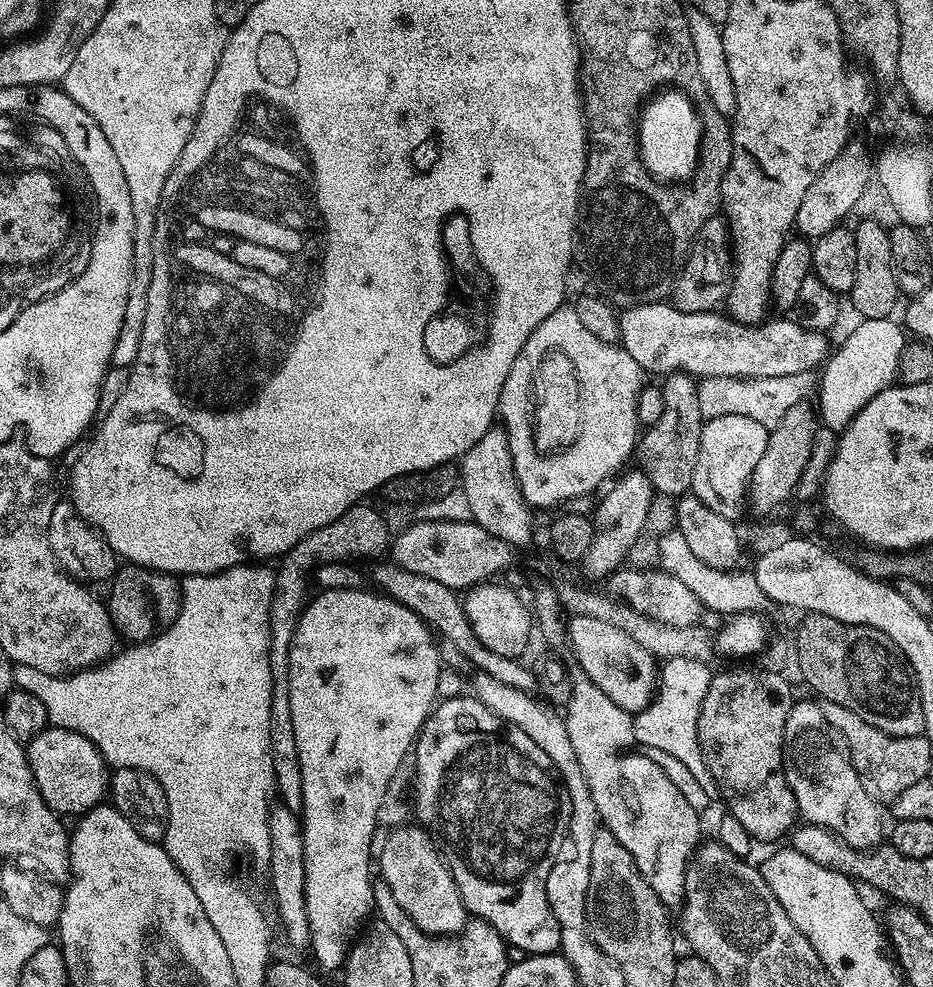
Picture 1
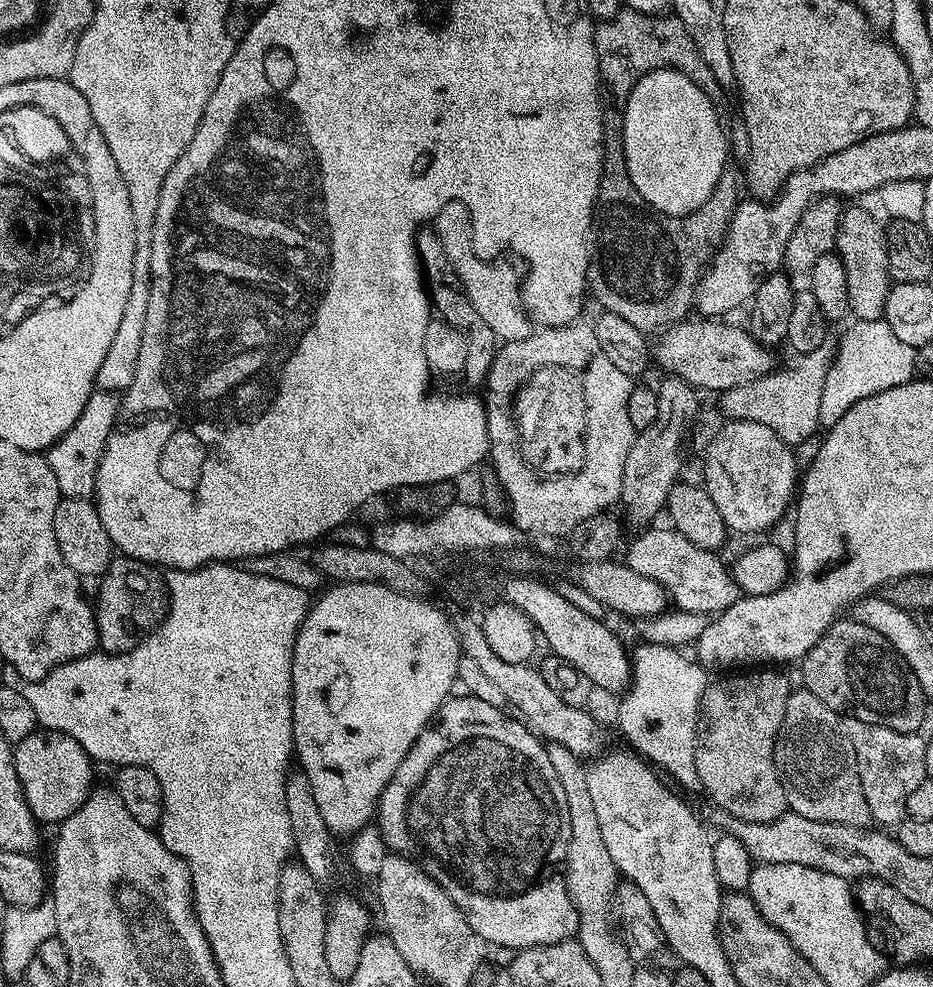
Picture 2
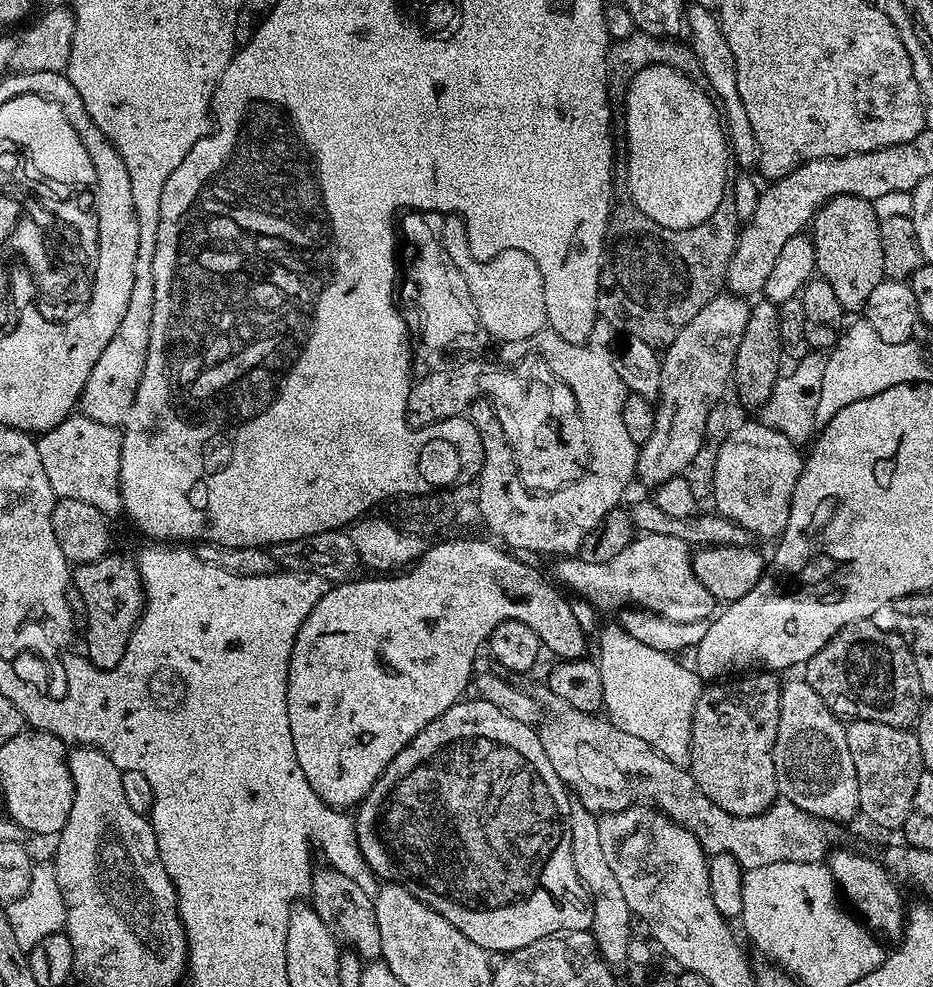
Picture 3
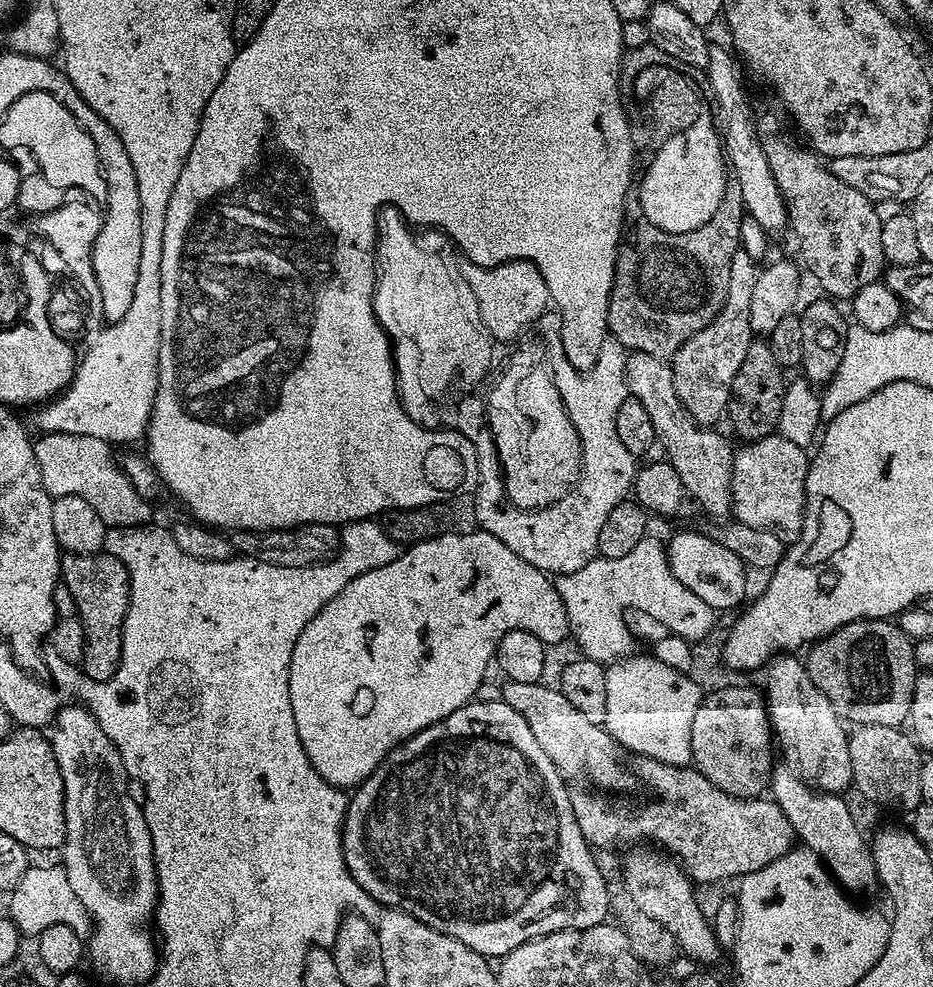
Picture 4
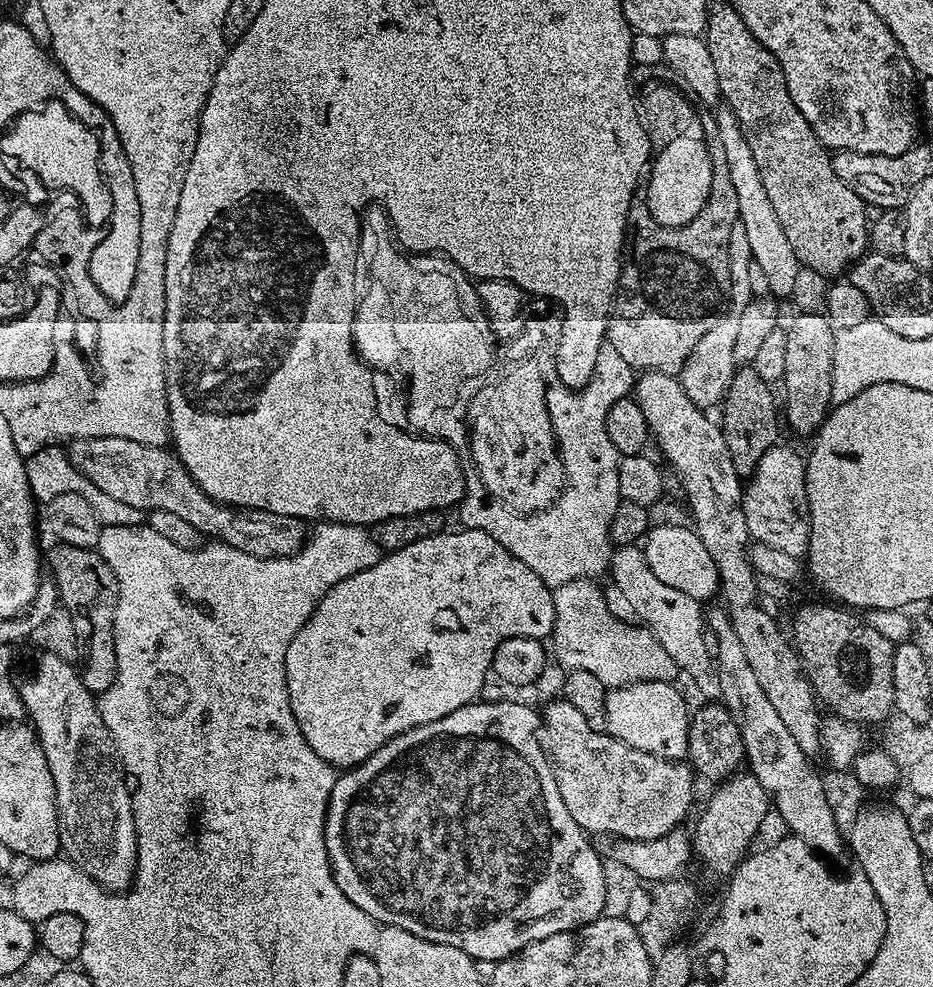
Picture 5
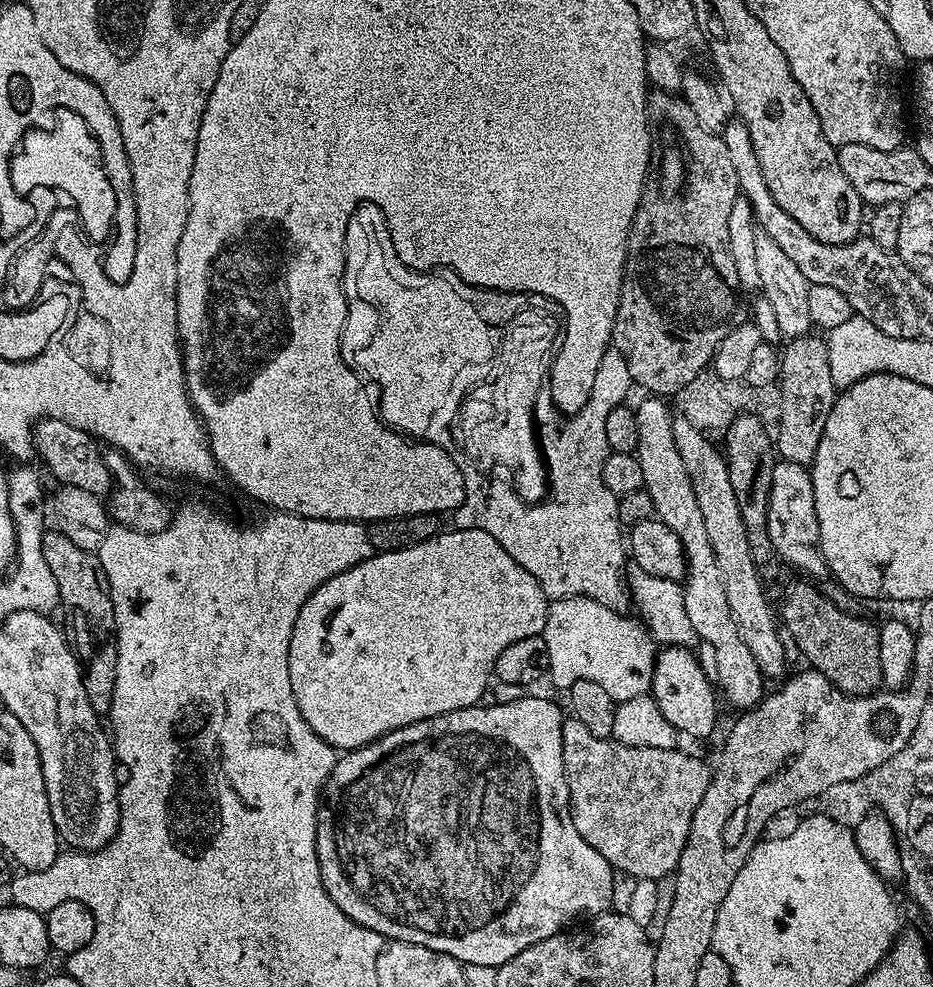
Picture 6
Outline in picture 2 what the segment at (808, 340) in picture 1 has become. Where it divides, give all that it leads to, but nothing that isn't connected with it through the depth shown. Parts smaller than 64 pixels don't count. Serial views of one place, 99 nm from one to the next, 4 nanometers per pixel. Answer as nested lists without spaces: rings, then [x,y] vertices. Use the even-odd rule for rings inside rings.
[[[712,318],[685,319],[679,324],[671,325],[659,333],[660,341],[654,344],[654,360],[661,364],[663,370],[669,376],[677,376],[680,380],[685,380],[697,390],[705,388],[708,392],[722,394],[739,384],[745,384],[751,380],[757,380],[773,371],[772,356],[767,347],[759,344],[757,340],[743,327],[735,328],[728,322],[717,322]]]

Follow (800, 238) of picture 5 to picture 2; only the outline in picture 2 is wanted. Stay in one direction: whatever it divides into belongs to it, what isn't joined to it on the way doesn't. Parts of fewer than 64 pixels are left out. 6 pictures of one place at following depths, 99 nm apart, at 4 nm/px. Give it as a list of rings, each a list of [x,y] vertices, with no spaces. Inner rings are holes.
[[[845,207],[840,214],[838,232],[836,234],[835,255],[839,256],[846,270],[846,294],[848,295],[848,311],[856,320],[879,320],[884,315],[884,306],[888,297],[890,277],[888,275],[888,255],[886,254],[885,225],[879,224],[877,217],[867,207]]]

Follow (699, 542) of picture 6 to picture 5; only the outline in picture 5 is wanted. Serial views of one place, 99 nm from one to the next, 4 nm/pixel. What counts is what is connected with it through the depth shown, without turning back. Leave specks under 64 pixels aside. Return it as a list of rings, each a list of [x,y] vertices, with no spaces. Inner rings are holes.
[[[723,607],[716,608],[707,613],[706,624],[710,629],[711,635],[716,635],[716,646],[714,642],[714,659],[717,668],[719,681],[722,686],[721,701],[728,713],[734,718],[738,730],[742,734],[744,743],[744,754],[746,757],[747,767],[750,769],[750,775],[758,778],[760,785],[768,791],[771,803],[774,805],[774,812],[784,819],[784,824],[788,827],[787,831],[793,836],[797,836],[806,846],[810,846],[813,852],[821,857],[840,856],[846,852],[846,836],[838,826],[834,810],[826,798],[824,781],[821,773],[816,773],[812,769],[809,753],[794,742],[794,734],[786,730],[782,723],[782,718],[778,718],[778,710],[774,710],[774,705],[770,703],[770,698],[766,698],[765,692],[762,691],[762,685],[759,684],[754,670],[750,666],[750,661],[746,659],[746,654],[742,651],[742,642],[738,642],[738,634],[734,634],[732,629],[732,620],[728,617],[727,611]]]

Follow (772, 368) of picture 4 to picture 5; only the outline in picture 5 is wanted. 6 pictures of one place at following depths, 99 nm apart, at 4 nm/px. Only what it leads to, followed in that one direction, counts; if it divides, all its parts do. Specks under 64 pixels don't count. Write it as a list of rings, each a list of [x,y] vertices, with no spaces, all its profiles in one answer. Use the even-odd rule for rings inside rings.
[[[751,366],[737,367],[736,373],[732,375],[732,381],[724,394],[722,401],[722,409],[724,413],[718,416],[718,423],[724,437],[726,438],[726,450],[730,450],[730,462],[734,462],[734,470],[741,478],[747,478],[758,466],[758,462],[762,462],[762,454],[766,454],[766,450],[770,450],[772,445],[777,443],[776,436],[776,412],[778,416],[778,396],[774,393],[773,385],[767,384],[762,378],[758,378],[758,374]]]

